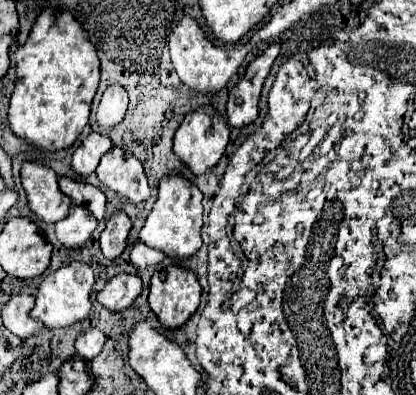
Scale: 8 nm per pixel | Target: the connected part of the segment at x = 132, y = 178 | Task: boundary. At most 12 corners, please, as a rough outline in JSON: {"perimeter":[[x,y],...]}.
{"perimeter":[[120,146],[102,156],[102,184],[134,204],[150,196],[140,160]]}

